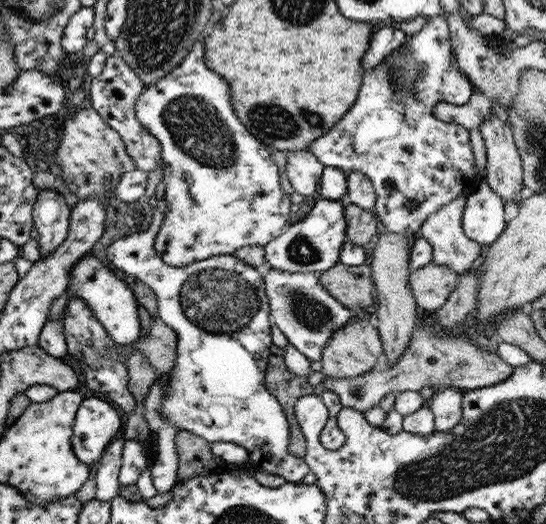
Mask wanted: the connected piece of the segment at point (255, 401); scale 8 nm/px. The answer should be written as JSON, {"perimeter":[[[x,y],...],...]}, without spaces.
{"perimeter":[[[158,200],[148,229],[116,239],[108,246],[107,252],[108,260],[116,268],[141,280],[155,292],[158,318],[177,334],[176,364],[170,371],[168,389],[162,397],[157,414],[171,426],[192,432],[208,444],[238,444],[250,454],[249,467],[277,474],[288,483],[300,483],[309,473],[309,467],[303,458],[296,458],[289,452],[291,429],[288,419],[276,395],[270,394],[265,385],[265,372],[272,342],[268,319],[269,300],[265,293],[263,274],[259,274],[253,266],[230,254],[212,256],[200,262],[192,262],[188,266],[166,264],[156,252],[155,240],[167,210],[168,202]]]}

